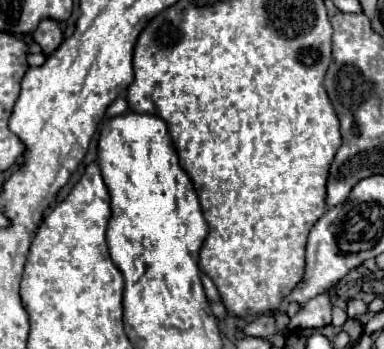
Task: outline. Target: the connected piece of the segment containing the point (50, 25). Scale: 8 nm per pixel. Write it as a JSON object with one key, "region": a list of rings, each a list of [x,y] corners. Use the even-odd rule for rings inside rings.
{"region":[[[44,18],[38,24],[38,28],[34,30],[32,38],[42,46],[44,54],[50,54],[50,52],[54,52],[60,46],[60,42],[62,42],[62,30],[60,30],[60,26],[58,26],[56,20]]]}

